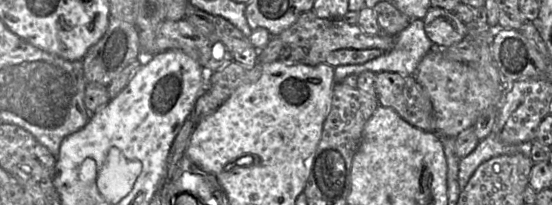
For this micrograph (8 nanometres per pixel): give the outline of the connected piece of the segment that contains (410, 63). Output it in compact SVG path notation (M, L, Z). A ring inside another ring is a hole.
M412 20L395 36L394 46L388 53L363 64L334 67L334 83L341 82L348 75L359 75L364 71L414 76L421 59L433 48L434 44L424 31L423 20Z

